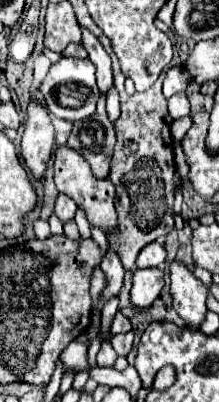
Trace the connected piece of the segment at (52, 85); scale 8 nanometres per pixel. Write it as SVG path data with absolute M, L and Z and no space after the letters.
M63 57L61 61L53 63L45 81L39 87L47 109L51 115L59 117L59 119L67 119L67 121L81 121L89 115L93 115L93 105L97 105L99 101L99 89L93 77L93 63L89 59L69 59Z

